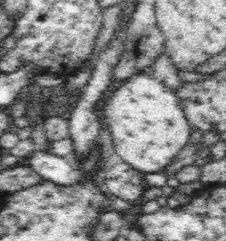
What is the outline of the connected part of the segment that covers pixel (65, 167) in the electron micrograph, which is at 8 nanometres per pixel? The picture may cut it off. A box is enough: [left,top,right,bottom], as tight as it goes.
[22,150,84,185]

